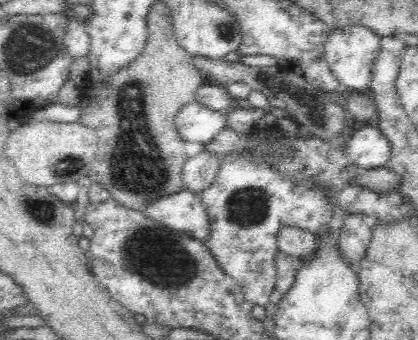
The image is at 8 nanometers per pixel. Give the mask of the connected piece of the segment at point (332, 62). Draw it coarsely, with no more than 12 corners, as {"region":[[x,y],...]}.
{"region":[[330,34],[323,58],[345,93],[368,92],[381,36]]}

